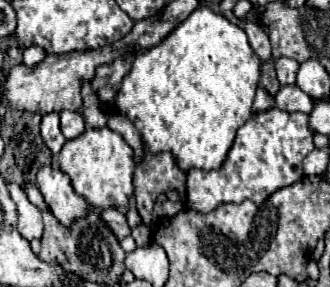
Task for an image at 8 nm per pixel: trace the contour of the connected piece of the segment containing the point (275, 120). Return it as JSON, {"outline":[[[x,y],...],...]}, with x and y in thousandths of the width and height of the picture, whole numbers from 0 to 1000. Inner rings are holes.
{"outline":[[[818,376],[764,411],[721,453],[679,571],[661,592],[570,592],[570,725],[594,739],[642,739],[679,704],[770,697],[794,711],[824,669],[879,648],[915,620],[915,557],[952,523],[933,397],[861,390]]]}

